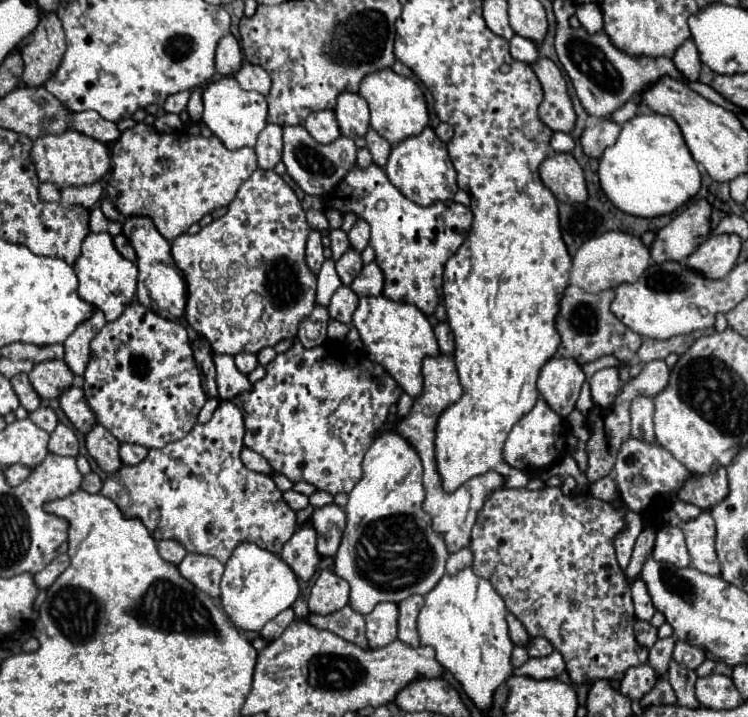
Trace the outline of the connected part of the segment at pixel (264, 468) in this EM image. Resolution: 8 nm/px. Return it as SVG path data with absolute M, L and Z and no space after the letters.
M243 447L243 449L241 449L241 461L243 461L249 469L253 469L253 471L257 471L257 473L263 473L263 475L271 475L271 473L273 473L273 469L271 469L269 463L265 461L265 457L261 457L259 453L253 453L253 449L249 449L249 447Z

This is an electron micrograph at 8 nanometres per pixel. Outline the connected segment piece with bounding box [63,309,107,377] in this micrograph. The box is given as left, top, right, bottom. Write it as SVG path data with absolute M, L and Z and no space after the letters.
M95 309L93 315L83 321L69 337L67 341L63 343L65 345L65 363L69 365L69 369L77 375L77 377L83 377L85 373L85 367L91 359L91 349L89 349L89 343L91 339L103 329L105 325L105 315L101 309Z

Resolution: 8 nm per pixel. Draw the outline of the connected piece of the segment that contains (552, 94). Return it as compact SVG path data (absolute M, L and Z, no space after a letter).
M551 59L535 61L531 67L545 91L545 99L539 107L541 121L553 131L569 133L575 127L577 115L573 111L573 103L567 93L565 77L561 75L559 67Z

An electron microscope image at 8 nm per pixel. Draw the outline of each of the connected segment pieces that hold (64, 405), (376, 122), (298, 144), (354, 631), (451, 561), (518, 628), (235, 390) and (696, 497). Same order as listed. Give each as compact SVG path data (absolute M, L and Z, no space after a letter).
M69 387L61 397L59 397L61 409L65 411L65 415L69 417L69 421L81 431L81 433L89 433L93 429L93 425L97 423L95 413L89 409L87 397L83 393L81 387Z
M381 69L381 71L367 75L361 81L359 95L367 101L371 109L371 127L377 129L377 133L381 133L381 137L385 137L391 145L407 137L419 135L429 123L427 103L425 103L425 97L419 85L407 77L393 73L391 69Z
M293 125L293 127L283 127L283 143L285 143L283 163L287 165L287 173L309 195L317 197L329 195L337 187L337 183L347 175L347 171L355 167L357 147L349 137L341 135L337 141L321 145L307 133L303 125Z
M349 605L341 611L335 611L331 615L309 615L309 623L313 623L319 629L329 629L335 635L343 637L345 641L351 641L363 649L367 649L365 639L365 619L361 613L353 611Z
M463 547L463 549L459 549L459 551L455 551L455 553L449 555L449 559L447 559L447 571L453 575L453 573L471 566L472 562L473 553L471 553L471 549Z
M507 613L507 625L509 625L509 637L515 645L527 645L529 643L529 635L515 615Z
M213 353L213 363L217 369L217 387L219 387L221 399L233 399L241 391L251 391L251 383L235 367L235 361L231 355Z
M723 467L717 469L715 475L693 475L683 489L677 493L679 499L697 505L703 511L709 511L711 505L719 503L727 497L727 471Z

